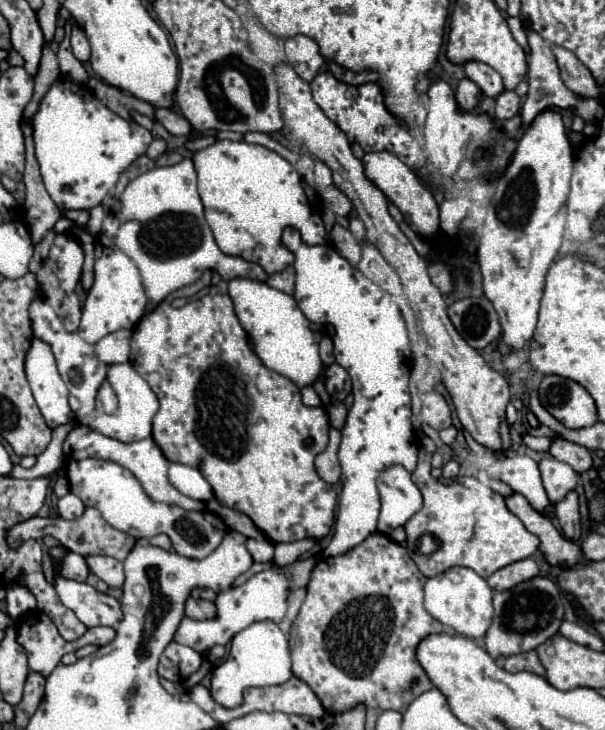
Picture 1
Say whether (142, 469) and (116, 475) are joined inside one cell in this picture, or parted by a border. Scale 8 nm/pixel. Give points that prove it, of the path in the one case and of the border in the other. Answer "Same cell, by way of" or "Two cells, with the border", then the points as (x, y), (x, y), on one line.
Two cells, with the border (123, 467), (126, 467), (135, 475), (137, 481), (141, 483), (149, 497)

